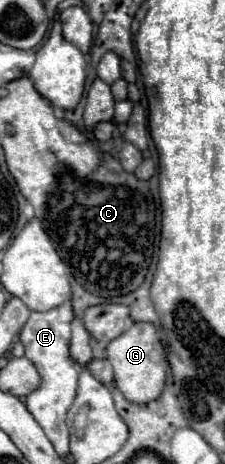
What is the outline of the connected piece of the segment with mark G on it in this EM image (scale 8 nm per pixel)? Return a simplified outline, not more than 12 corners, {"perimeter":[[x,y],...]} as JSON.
{"perimeter":[[153,323],[107,345],[115,385],[143,405],[159,397],[169,363]]}

